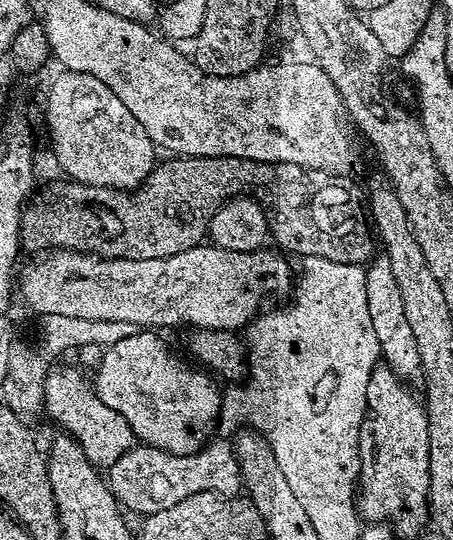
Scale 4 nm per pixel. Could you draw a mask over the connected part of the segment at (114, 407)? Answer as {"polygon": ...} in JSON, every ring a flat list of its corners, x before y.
{"polygon":[[142,329,138,334,109,346,103,352,105,354,92,380,92,389,100,403,126,419,135,438,145,446,156,447,172,455,193,455,202,449,211,427,219,420,221,392,207,372,184,363,157,335,153,330]]}

